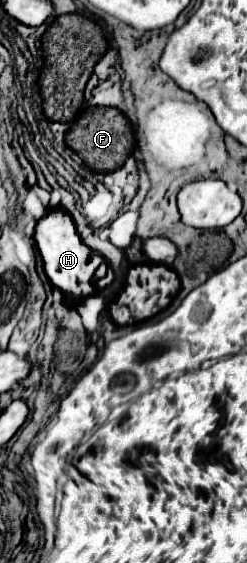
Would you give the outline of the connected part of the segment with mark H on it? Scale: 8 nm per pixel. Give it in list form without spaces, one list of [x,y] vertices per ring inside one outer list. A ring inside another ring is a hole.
[[[60,206],[48,208],[46,214],[38,220],[34,240],[36,240],[36,246],[38,246],[40,254],[42,254],[44,270],[46,270],[48,280],[64,292],[66,300],[74,302],[78,298],[92,296],[92,294],[100,292],[102,288],[106,288],[112,282],[112,274],[110,272],[102,274],[102,278],[96,276],[98,268],[110,268],[108,262],[102,256],[94,256],[92,250],[80,240],[78,232],[74,228],[72,216],[68,212],[64,212]]]

